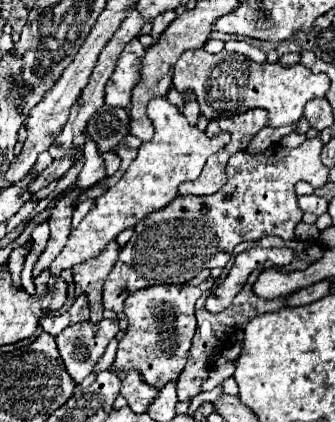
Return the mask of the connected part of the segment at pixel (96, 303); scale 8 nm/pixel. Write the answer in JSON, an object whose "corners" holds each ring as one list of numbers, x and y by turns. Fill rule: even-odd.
{"corners":[[112,240,96,258,80,262,80,264,76,264,72,268,76,294,80,294,80,292,88,294,92,322,100,322,102,320,102,312,104,312,102,290,104,290,104,282,106,282,108,274,112,272,114,264,116,264,118,252,120,252,118,242]]}

